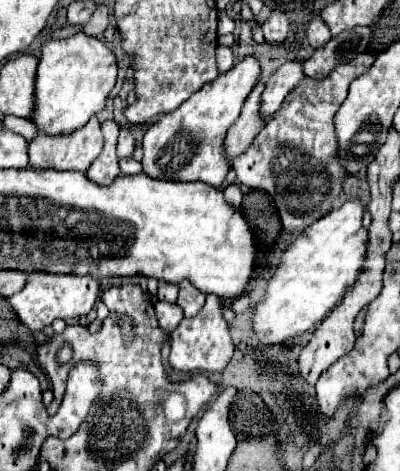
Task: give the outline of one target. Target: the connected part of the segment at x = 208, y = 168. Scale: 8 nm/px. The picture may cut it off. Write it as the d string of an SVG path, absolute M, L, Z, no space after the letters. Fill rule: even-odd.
M245 57L233 69L203 85L175 111L161 115L143 137L143 171L155 179L169 181L203 181L211 187L221 187L229 167L223 157L223 139L231 123L259 79L259 61Z

